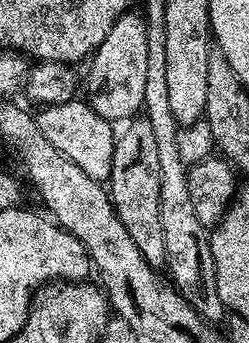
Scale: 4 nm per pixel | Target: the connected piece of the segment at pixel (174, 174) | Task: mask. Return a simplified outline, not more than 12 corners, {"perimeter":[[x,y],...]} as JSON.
{"perimeter":[[166,25],[147,27],[145,119],[159,158],[168,280],[204,321],[224,322],[168,105]]}

